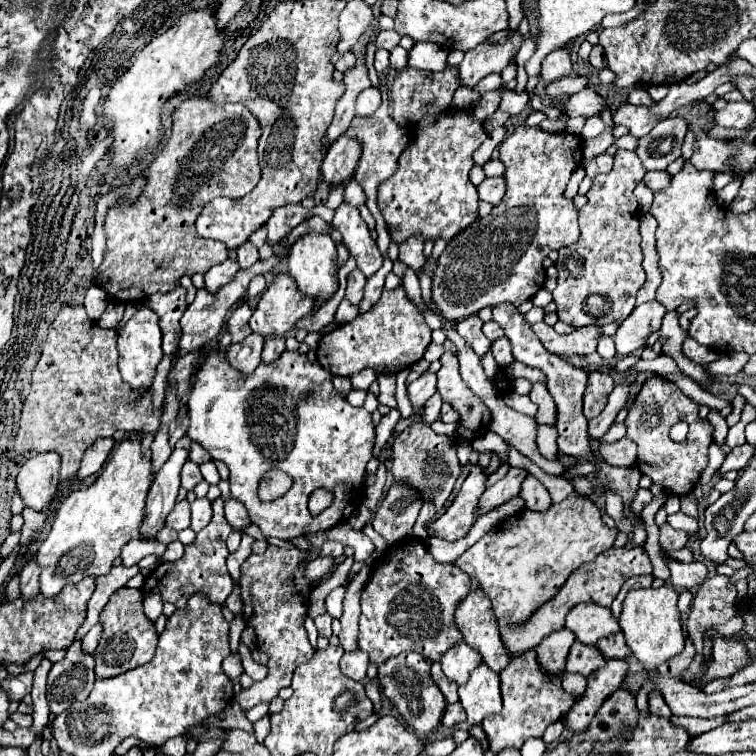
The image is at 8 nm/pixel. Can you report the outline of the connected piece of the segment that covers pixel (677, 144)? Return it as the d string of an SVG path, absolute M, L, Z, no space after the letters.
M663 119L647 137L639 139L637 155L645 171L665 171L669 163L681 157L681 145L689 129L687 119Z

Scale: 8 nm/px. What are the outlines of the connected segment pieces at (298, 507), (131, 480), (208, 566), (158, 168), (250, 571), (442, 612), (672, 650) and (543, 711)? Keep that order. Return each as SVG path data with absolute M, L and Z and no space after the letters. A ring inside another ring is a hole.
M285 351L271 365L261 363L257 371L253 371L249 377L239 377L235 369L227 365L223 353L211 353L195 375L195 385L187 403L191 417L189 437L201 443L213 459L221 459L227 463L231 471L229 485L233 499L245 505L251 523L255 523L265 537L289 541L305 533L317 533L319 529L327 531L339 523L345 523L363 499L365 467L373 455L371 451L375 445L375 427L371 421L371 413L367 413L363 407L349 405L349 401L335 391L331 379L333 375L327 373L327 369L323 369L317 361L311 363L305 355L299 355L297 351ZM301 391L313 391L307 403L299 399ZM271 469L281 469L291 475L293 487L283 497L263 503L257 497L257 489L263 475ZM315 489L327 489L335 495L335 499L329 509L313 517L307 509L307 501Z
M139 433L133 435L133 439L127 439L123 443L119 443L113 453L111 459L107 461L107 465L103 467L101 475L97 477L97 481L87 487L85 491L73 491L65 497L65 501L61 503L53 527L47 535L47 539L41 541L39 551L35 555L37 565L41 567L41 575L39 575L39 587L41 587L41 595L43 597L55 597L67 583L77 583L87 575L99 577L109 573L111 563L115 557L119 557L121 547L125 543L129 543L131 539L137 537L139 533L139 523L143 521L143 509L145 509L145 497L149 493L151 487L151 461L147 455L143 455L141 451L141 443L139 443Z
M215 499L213 501L213 519L209 521L209 525L205 529L201 529L197 533L197 539L185 547L185 555L179 561L167 563L167 565L157 565L155 571L145 579L143 591L157 591L161 593L163 601L171 601L175 607L185 607L187 597L191 597L191 593L201 591L207 593L209 599L213 603L225 603L227 595L233 589L233 579L225 567L227 561L227 547L225 547L225 539L229 537L229 533L233 531L233 527L229 525L229 521L225 519L223 513L223 499Z
M205 95L187 99L173 113L169 143L145 169L147 187L139 201L131 207L109 209L105 219L107 249L93 283L115 301L142 303L152 293L175 289L183 275L205 275L213 265L223 263L229 257L227 245L199 237L195 219L211 199L239 199L259 183L259 135L259 123L247 107L211 105Z
M269 545L265 553L261 555L255 555L251 553L245 563L241 565L241 599L243 599L243 619L247 625L251 625L257 633L257 647L269 655L269 663L267 663L267 677L259 683L253 683L249 689L243 689L241 695L237 695L237 703L241 699L243 703L243 709L251 709L259 703L265 703L265 701L271 701L273 697L279 695L279 691L283 687L289 687L291 685L291 675L293 671L309 661L315 653L313 645L309 643L309 637L307 637L307 631L303 627L303 619L307 615L307 595L311 595L311 583L303 577L303 565L301 565L301 559L305 559L305 551L299 551L299 549L279 549L275 545Z
M409 537L397 545L391 545L375 563L373 573L361 593L361 619L359 619L359 649L369 655L371 663L385 663L389 657L401 651L415 651L429 659L431 663L441 661L441 657L463 641L455 625L455 609L459 601L469 593L471 579L457 569L453 563L437 563L429 553L427 545L415 537Z
M671 585L659 589L633 589L627 593L623 603L623 613L619 619L625 641L637 661L643 665L643 671L655 671L675 655L685 649L685 635L677 611L677 591Z
M535 649L521 653L511 659L511 665L503 669L501 677L501 695L503 695L503 711L495 717L487 717L483 721L483 731L487 733L489 749L499 755L503 749L521 749L521 745L529 737L543 737L547 725L559 721L573 705L573 699L561 689L561 675L547 677L537 661Z

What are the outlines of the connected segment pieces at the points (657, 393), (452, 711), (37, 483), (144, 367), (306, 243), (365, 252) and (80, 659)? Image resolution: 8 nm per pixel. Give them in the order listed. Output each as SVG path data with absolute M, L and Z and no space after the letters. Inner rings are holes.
M653 375L643 383L641 391L631 403L625 425L625 437L637 443L637 467L643 475L649 475L653 483L661 483L671 495L685 495L693 491L703 467L707 465L707 447L713 443L715 429L707 419L699 417L699 405L693 399L683 395L667 379ZM677 421L687 421L691 425L685 443L675 443L669 439L669 429Z
M451 703L451 705L447 705L441 723L443 723L443 725L455 725L455 723L461 723L461 721L465 721L463 707L461 707L459 703Z
M47 451L23 463L17 475L17 491L23 495L27 507L43 511L53 499L59 485L59 461L61 457L55 451Z
M141 307L121 329L117 347L119 347L119 371L123 375L123 381L129 383L133 389L149 389L153 385L157 363L163 357L161 327L157 313L153 313L153 309L149 307Z
M303 235L299 241L293 243L289 249L289 273L297 283L299 293L305 297L311 297L315 301L329 301L333 293L339 289L339 279L337 279L337 249L335 241L329 235Z
M341 205L335 211L335 219L331 221L331 225L343 235L343 243L355 257L357 267L363 271L363 275L365 277L375 275L375 271L383 265L383 253L373 241L367 223L361 219L359 209Z
M75 639L67 649L65 659L57 661L47 679L47 701L51 713L61 715L75 701L85 701L95 683L95 659L81 649L81 639Z

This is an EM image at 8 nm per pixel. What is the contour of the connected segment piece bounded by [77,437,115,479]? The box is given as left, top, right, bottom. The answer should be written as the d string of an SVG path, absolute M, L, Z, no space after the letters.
M111 437L95 441L95 443L91 445L91 449L87 449L87 455L85 455L83 461L81 461L81 469L79 469L79 475L77 475L77 477L79 477L79 479L85 479L85 477L97 473L97 471L103 467L103 463L107 461L107 457L109 457L113 445L115 445L115 439L111 439Z

